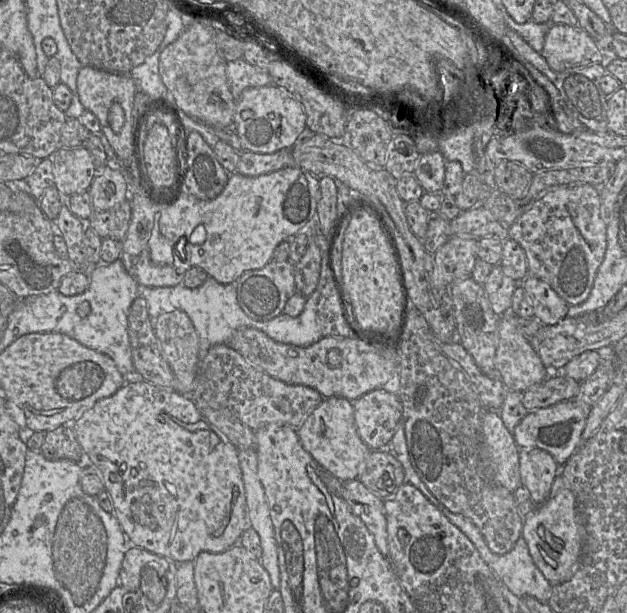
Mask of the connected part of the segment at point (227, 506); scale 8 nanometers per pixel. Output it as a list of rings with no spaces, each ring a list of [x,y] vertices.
[[[143,379],[127,381],[116,393],[97,401],[83,412],[71,425],[84,453],[84,463],[96,467],[101,473],[104,489],[113,502],[113,513],[131,545],[166,557],[174,562],[194,561],[203,552],[221,553],[239,542],[243,532],[250,526],[242,472],[238,459],[239,450],[228,438],[202,415],[195,402],[177,391],[153,385]]]

